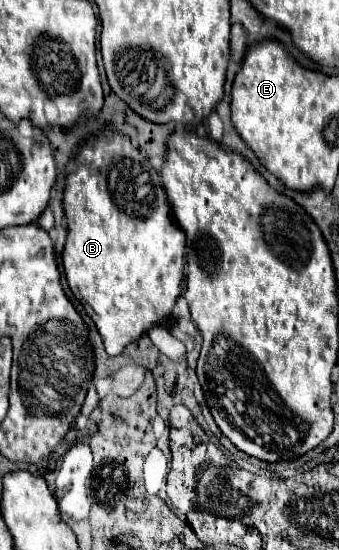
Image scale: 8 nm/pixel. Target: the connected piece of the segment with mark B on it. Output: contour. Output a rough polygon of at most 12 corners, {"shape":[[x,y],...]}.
{"shape":[[103,130],[63,208],[65,278],[117,356],[161,324],[185,232],[161,176]]}

